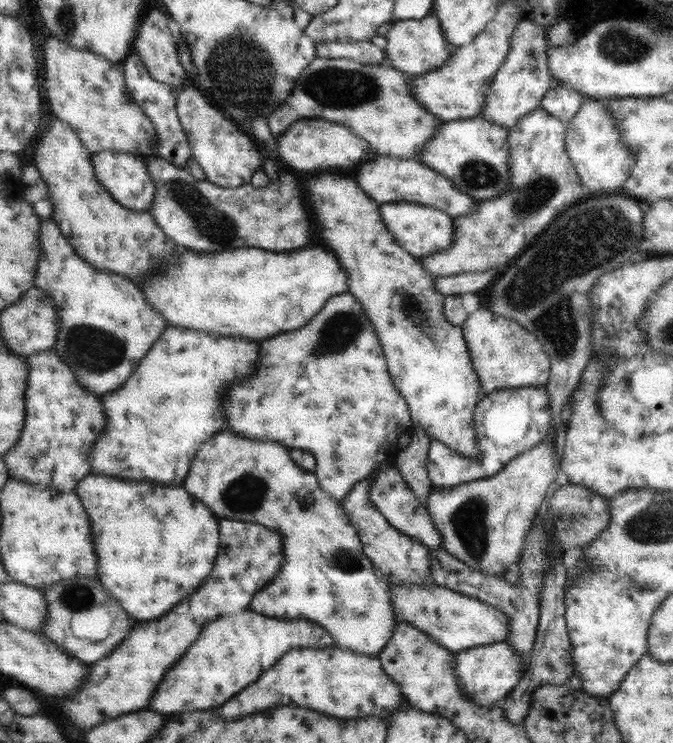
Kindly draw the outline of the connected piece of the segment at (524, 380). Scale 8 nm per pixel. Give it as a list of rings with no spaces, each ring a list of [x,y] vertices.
[[[480,307],[467,316],[461,327],[483,394],[506,388],[544,387],[547,384],[550,359],[539,338],[517,322],[500,318]]]

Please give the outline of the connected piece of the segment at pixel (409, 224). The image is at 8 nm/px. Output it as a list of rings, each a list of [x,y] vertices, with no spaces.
[[[390,202],[380,205],[380,216],[392,235],[392,240],[416,258],[424,258],[436,252],[443,252],[454,243],[455,226],[453,218],[432,206],[424,206],[415,202]]]

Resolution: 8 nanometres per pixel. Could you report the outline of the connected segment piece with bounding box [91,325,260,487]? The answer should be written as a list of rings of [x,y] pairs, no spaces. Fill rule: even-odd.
[[[168,325],[122,388],[100,396],[108,426],[91,450],[91,470],[123,480],[155,481],[180,487],[197,450],[213,434],[227,428],[223,394],[233,382],[244,381],[256,369],[259,344],[245,338],[211,335]]]

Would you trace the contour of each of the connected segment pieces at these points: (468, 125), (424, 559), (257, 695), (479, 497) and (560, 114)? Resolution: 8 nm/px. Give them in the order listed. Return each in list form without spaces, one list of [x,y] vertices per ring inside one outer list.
[[[482,115],[441,124],[435,137],[423,145],[419,160],[432,170],[447,176],[461,191],[476,200],[498,198],[511,185],[508,146],[509,129],[490,122]]]
[[[372,477],[357,482],[340,502],[362,541],[363,553],[372,561],[376,571],[391,584],[426,586],[431,580],[431,551],[420,541],[396,530],[380,514],[370,498],[372,483]]]
[[[333,645],[318,649],[290,649],[272,665],[272,668],[262,673],[258,682],[252,682],[252,686],[244,688],[240,694],[235,694],[232,700],[227,700],[222,706],[212,709],[218,717],[234,720],[248,717],[249,714],[264,712],[279,704],[294,704],[341,720],[354,720],[354,718],[362,717],[377,717],[386,720],[401,707],[405,700],[407,698],[403,695],[398,683],[384,672],[377,656],[355,653]]]
[[[548,431],[540,444],[516,455],[503,469],[491,477],[457,484],[444,490],[431,486],[425,507],[428,509],[436,528],[440,531],[444,549],[465,565],[491,574],[492,578],[504,579],[504,570],[518,564],[526,538],[528,538],[528,531],[538,518],[545,498],[557,483],[563,481],[561,464],[555,449],[557,444],[553,438],[555,438],[555,434]]]
[[[553,85],[542,99],[541,106],[553,117],[567,123],[580,110],[583,103],[582,93],[570,87]]]

